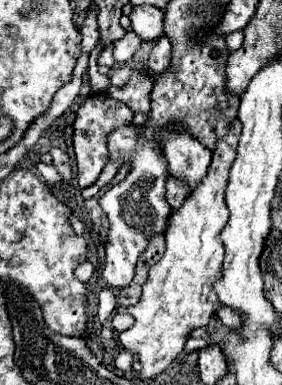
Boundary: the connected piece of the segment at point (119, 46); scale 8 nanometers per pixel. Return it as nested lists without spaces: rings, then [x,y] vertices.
[[[128,30],[126,36],[116,40],[116,44],[114,44],[114,60],[118,64],[128,62],[134,56],[134,52],[140,48],[140,44],[142,44],[142,40],[132,30]]]

